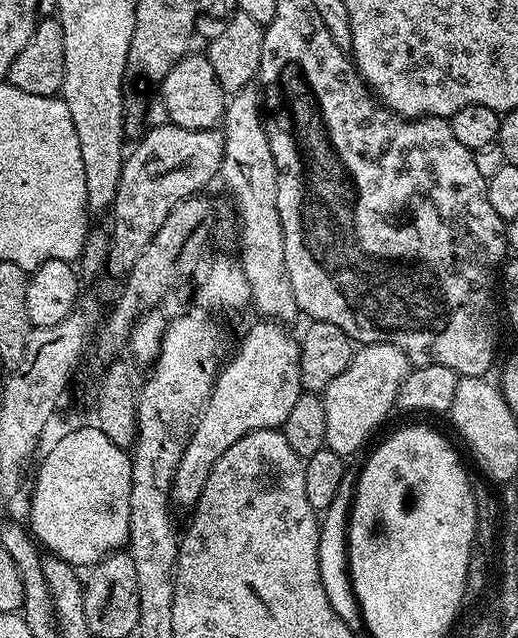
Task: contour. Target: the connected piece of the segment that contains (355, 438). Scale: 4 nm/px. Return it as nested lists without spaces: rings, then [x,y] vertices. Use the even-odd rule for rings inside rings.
[[[367,343],[358,346],[354,350],[351,365],[347,365],[347,369],[343,369],[343,373],[339,373],[339,377],[335,377],[335,381],[331,381],[331,385],[327,385],[327,389],[323,393],[327,413],[326,447],[339,453],[342,457],[350,457],[349,455],[355,454],[372,437],[373,430],[388,417],[389,410],[394,410],[399,385],[403,385],[410,370],[409,358],[403,353],[403,349],[395,349],[395,345]]]

